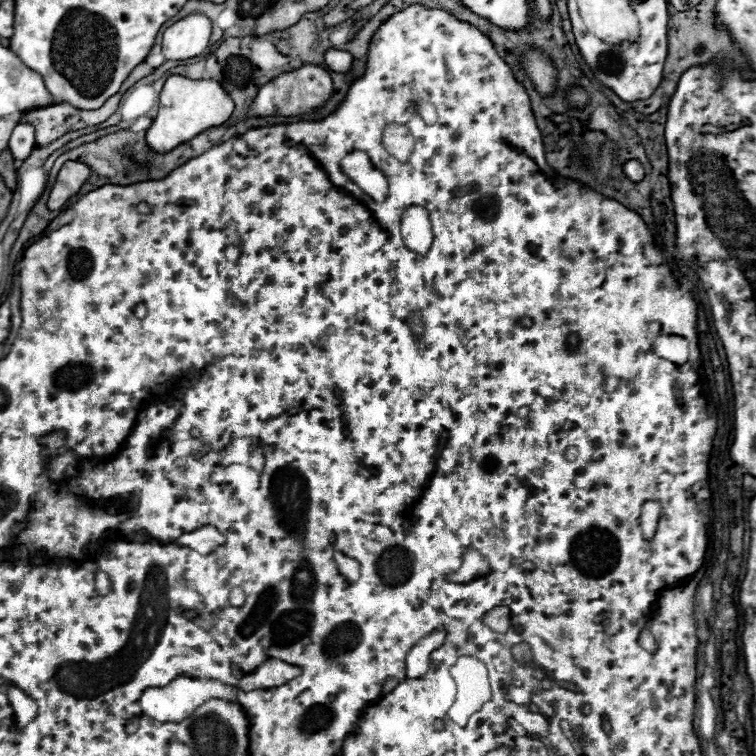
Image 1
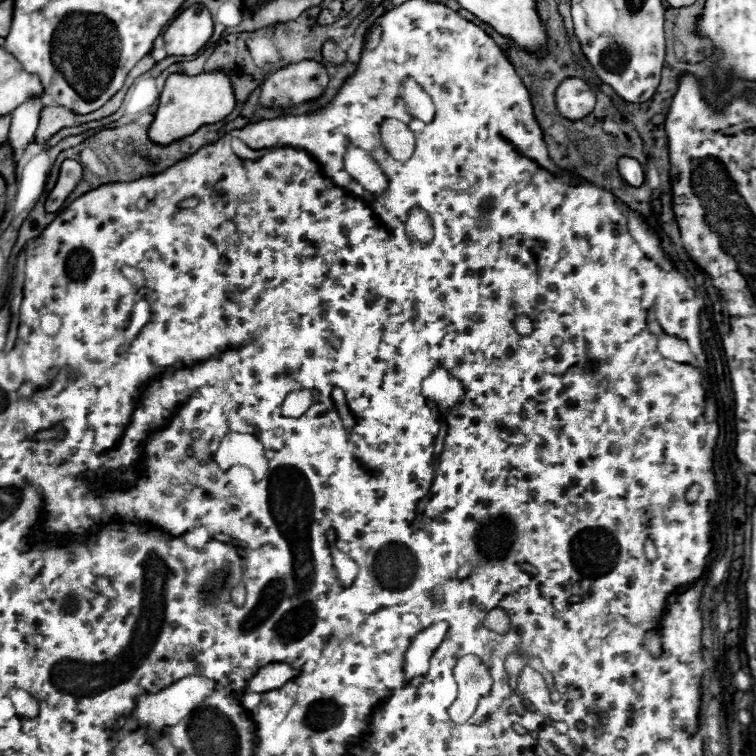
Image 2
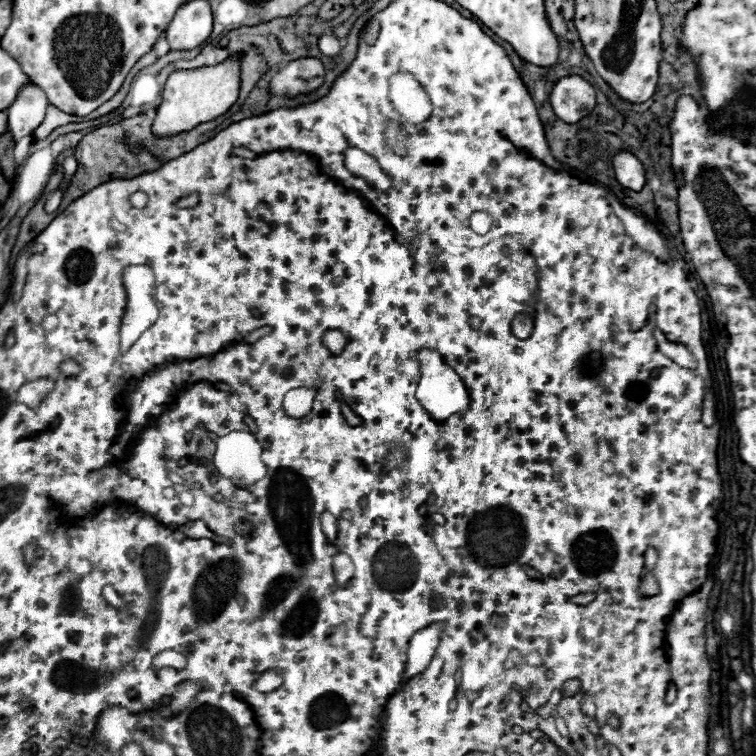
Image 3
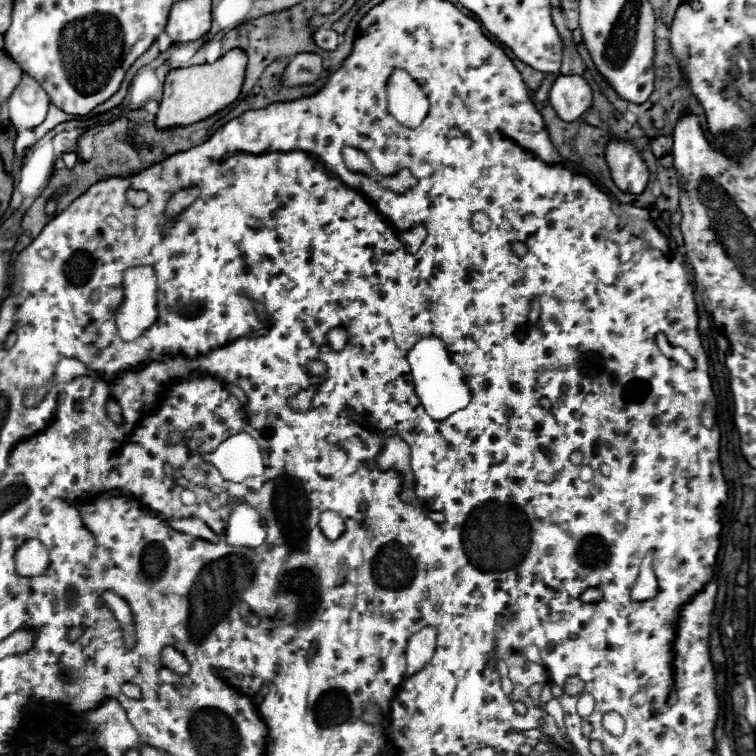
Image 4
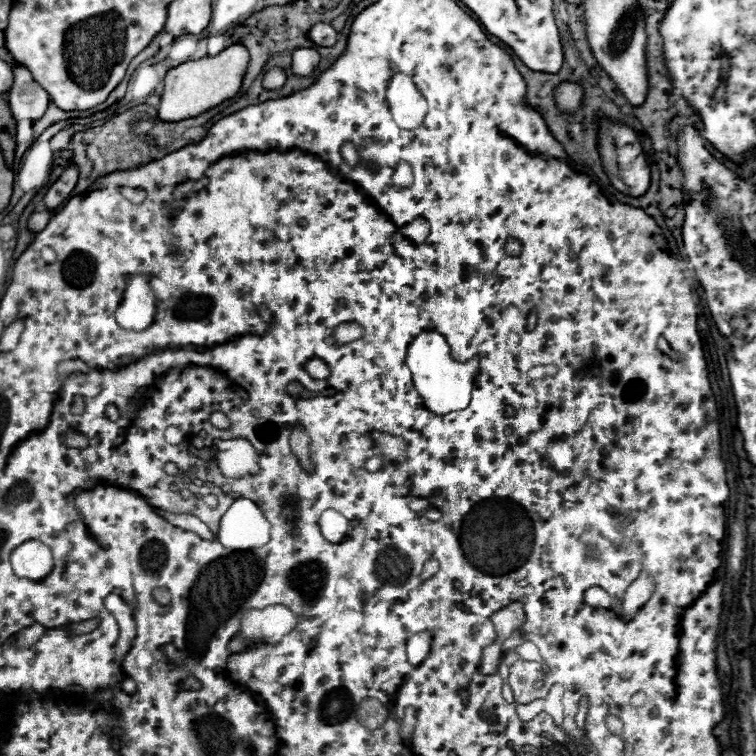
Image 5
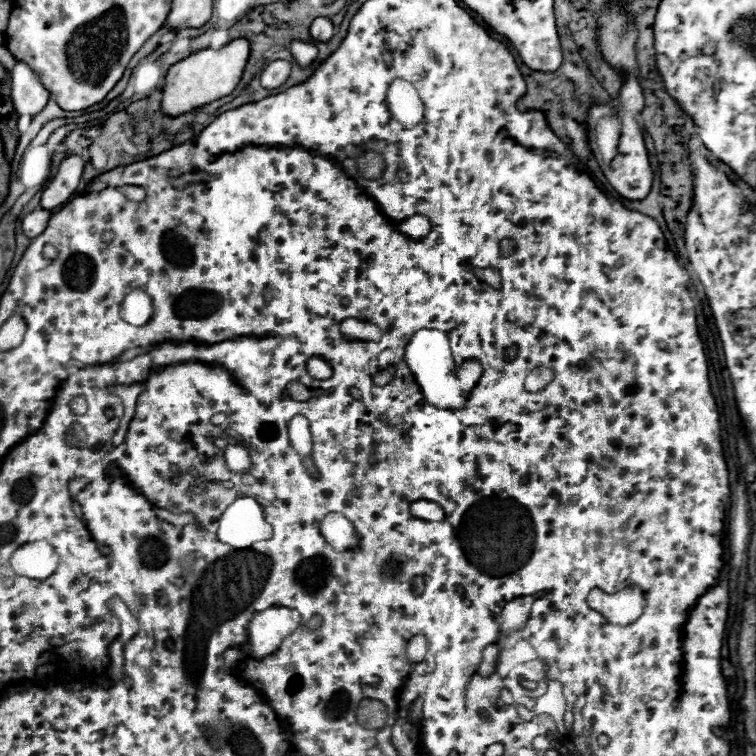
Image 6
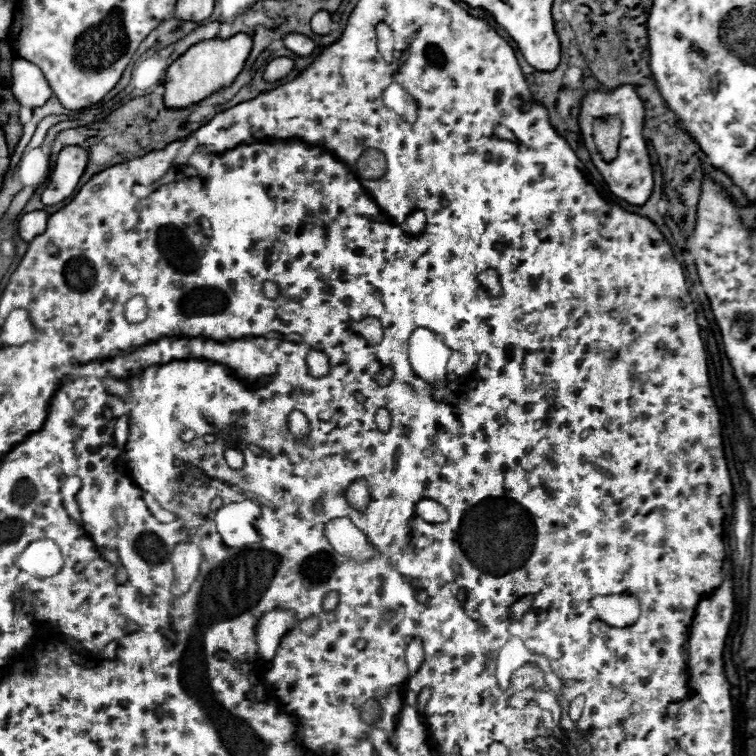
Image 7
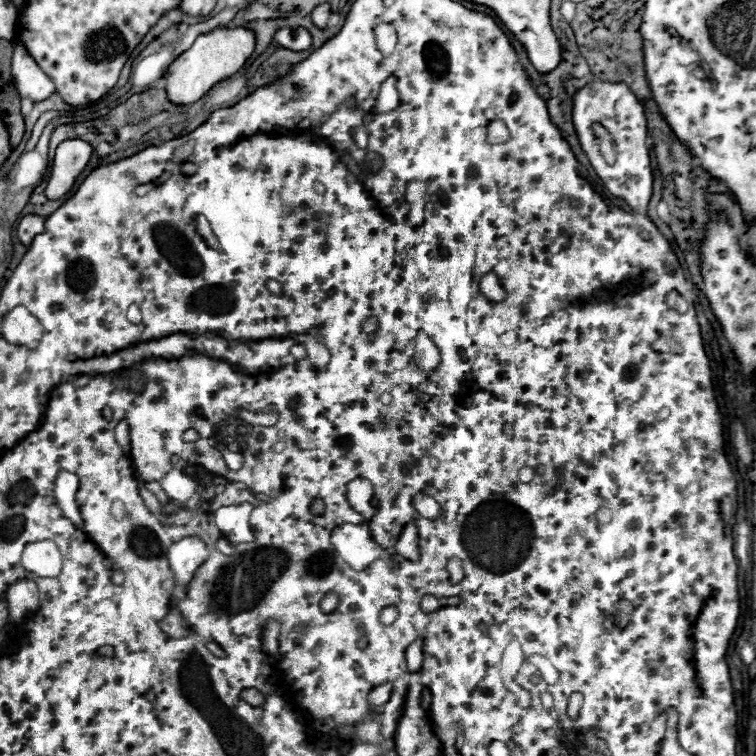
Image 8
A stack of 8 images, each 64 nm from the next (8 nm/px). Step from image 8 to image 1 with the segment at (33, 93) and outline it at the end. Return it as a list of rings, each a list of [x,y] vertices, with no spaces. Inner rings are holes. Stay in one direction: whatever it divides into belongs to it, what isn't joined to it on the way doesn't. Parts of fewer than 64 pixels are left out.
[[[18,122],[12,130],[10,142],[8,142],[8,150],[12,152],[14,160],[26,160],[32,152],[32,148],[36,146],[34,140],[34,126],[28,122]]]

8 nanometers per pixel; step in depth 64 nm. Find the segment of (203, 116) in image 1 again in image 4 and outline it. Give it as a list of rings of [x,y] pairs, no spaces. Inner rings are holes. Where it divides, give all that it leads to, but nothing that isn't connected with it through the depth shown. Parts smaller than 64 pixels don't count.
[[[232,48],[230,52],[226,52],[212,64],[206,62],[198,66],[170,70],[164,80],[164,94],[160,100],[160,110],[156,114],[156,126],[170,128],[170,126],[192,124],[232,104],[238,98],[240,88],[242,88],[246,62],[248,62],[246,52],[240,48]]]

